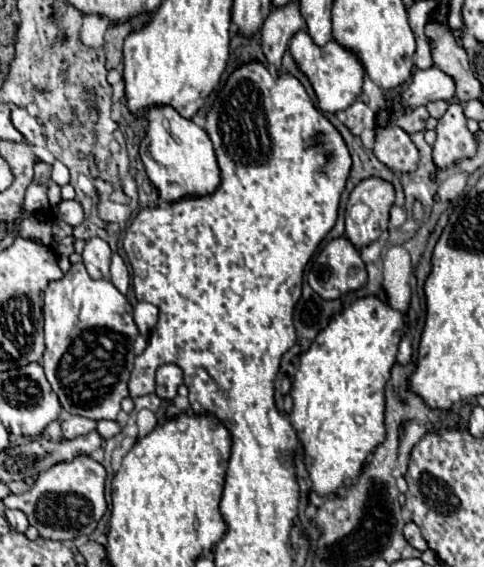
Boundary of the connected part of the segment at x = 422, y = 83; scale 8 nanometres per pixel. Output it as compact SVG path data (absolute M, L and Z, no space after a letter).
M430 67L426 71L418 71L412 75L412 83L404 87L404 93L398 97L396 109L412 111L414 107L426 105L430 101L450 99L456 93L456 85L452 77L442 73L438 67Z

